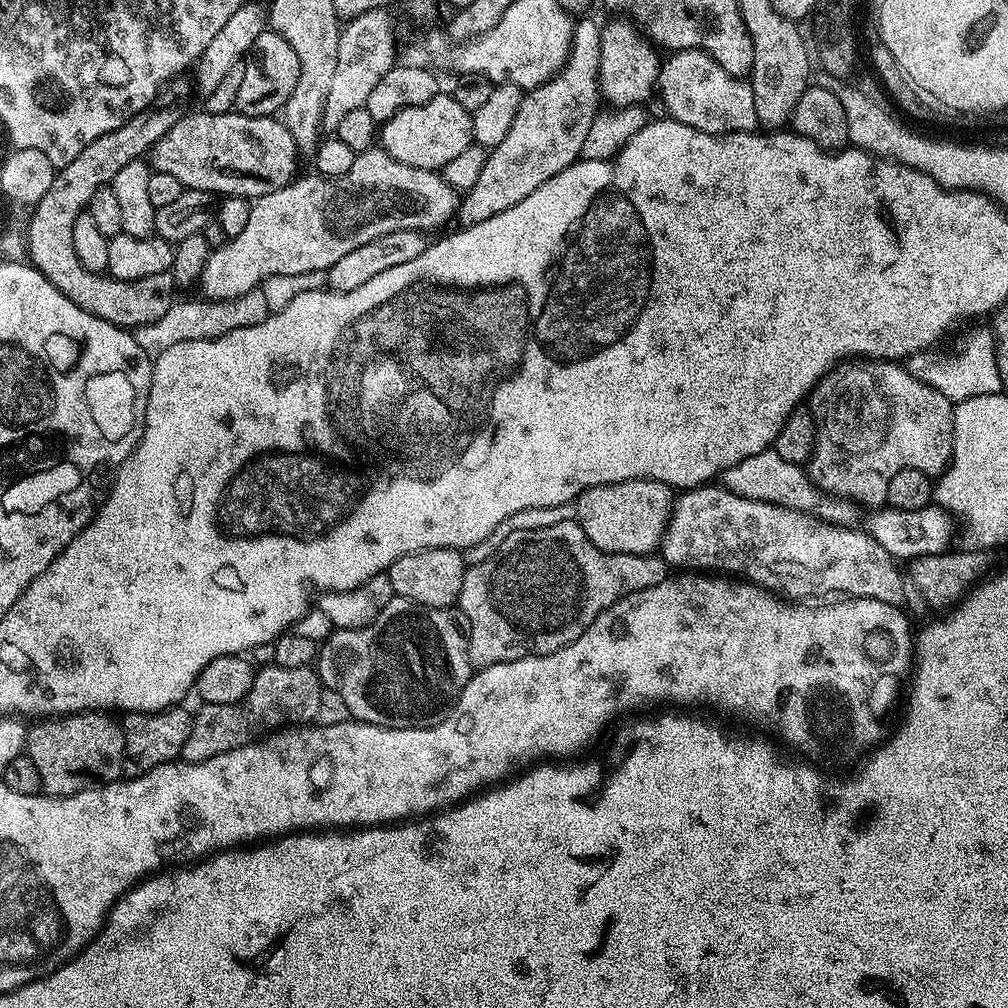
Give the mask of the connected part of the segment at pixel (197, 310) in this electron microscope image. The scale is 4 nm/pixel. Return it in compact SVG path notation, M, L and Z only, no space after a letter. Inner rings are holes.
M263 287L250 290L246 294L238 294L238 298L226 298L225 300L200 300L177 299L158 318L158 322L150 322L146 326L135 329L134 335L142 346L150 354L166 350L170 346L178 346L178 342L194 342L195 340L217 340L222 334L230 334L230 330L242 330L246 326L258 326L270 315L268 308L268 296Z

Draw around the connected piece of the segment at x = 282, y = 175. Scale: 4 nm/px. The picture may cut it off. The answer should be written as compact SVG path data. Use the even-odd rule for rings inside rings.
M203 110L197 112L184 114L155 144L148 158L153 171L173 175L185 189L191 191L214 192L217 196L243 196L248 200L283 188L293 179L298 149L283 121L272 116L246 116L234 110L222 115L211 115Z

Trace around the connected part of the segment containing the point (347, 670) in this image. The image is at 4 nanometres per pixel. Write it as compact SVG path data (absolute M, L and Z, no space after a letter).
M395 595L389 602L382 614L378 614L378 618L374 618L374 622L370 622L366 626L362 626L358 630L336 630L327 640L323 641L318 648L318 675L320 683L325 689L328 688L332 692L336 692L336 696L342 703L348 707L348 712L353 721L362 724L376 724L380 728L433 728L438 722L442 722L448 717L448 713L452 710L457 698L462 694L464 687L468 685L469 680L474 675L474 665L468 659L468 642L465 633L456 625L456 620L452 617L453 613L446 608L431 608L430 606L422 606L418 602L410 602L406 598Z

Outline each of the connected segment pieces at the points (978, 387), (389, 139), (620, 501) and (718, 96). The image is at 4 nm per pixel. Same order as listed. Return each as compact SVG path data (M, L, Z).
M984 326L974 331L954 356L944 357L934 353L926 350L917 352L905 359L904 367L912 377L938 390L952 403L957 404L966 398L1001 391L1002 385L996 362L995 335L989 327Z
M441 94L422 106L410 106L394 114L394 118L379 129L378 144L390 158L406 162L406 166L418 166L431 172L443 170L462 150L473 147L472 113L462 110L451 94Z
M627 480L617 484L603 484L588 488L576 497L576 523L582 526L586 538L598 546L603 552L614 554L638 554L646 556L655 553L661 547L664 532L668 528L668 520L672 517L674 503L673 489L657 480Z
M696 46L673 51L671 55L661 63L658 81L658 100L660 96L668 111L665 113L671 119L715 136L726 132L751 132L757 127L752 85L747 79L726 74L714 58Z

